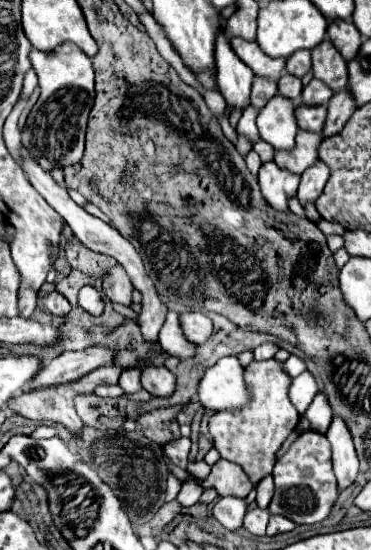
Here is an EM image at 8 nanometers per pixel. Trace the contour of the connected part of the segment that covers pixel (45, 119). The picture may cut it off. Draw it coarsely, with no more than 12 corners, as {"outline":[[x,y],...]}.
{"outline":[[74,43],[32,49],[40,97],[22,147],[46,171],[76,165],[94,105]]}

